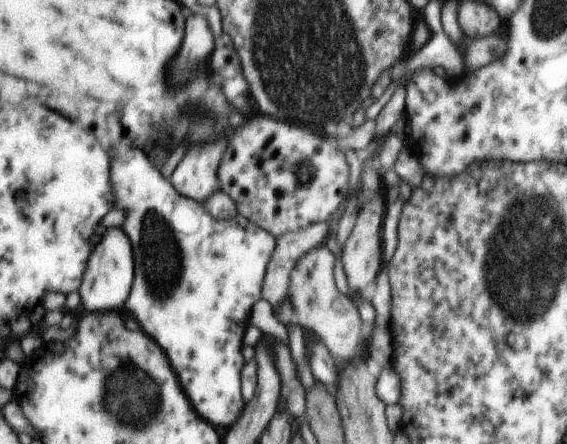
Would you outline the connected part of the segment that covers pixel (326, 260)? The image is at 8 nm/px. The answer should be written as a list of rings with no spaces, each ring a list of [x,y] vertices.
[[[326,244],[307,251],[290,270],[288,280],[289,302],[297,315],[297,323],[304,330],[314,332],[324,342],[336,361],[352,361],[356,354],[366,354],[366,342],[362,341],[361,315],[355,304],[340,293],[334,282],[335,255]]]

